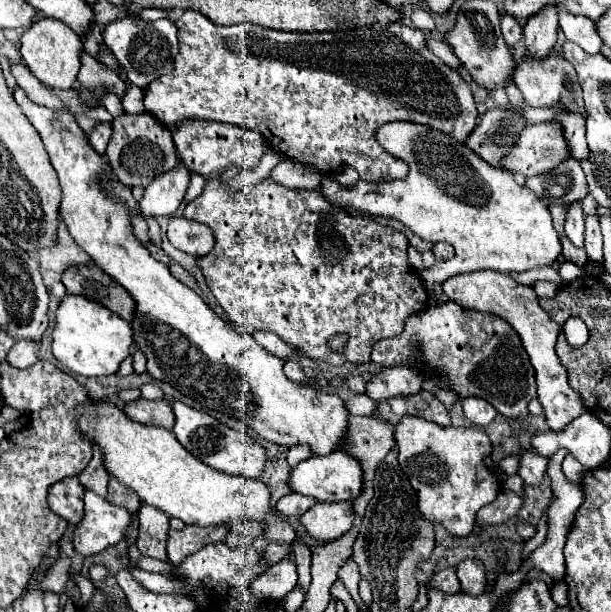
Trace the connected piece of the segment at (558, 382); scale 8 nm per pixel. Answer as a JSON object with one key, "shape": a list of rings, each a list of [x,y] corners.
{"shape":[[[476,270],[470,274],[458,274],[444,282],[444,292],[460,304],[464,310],[476,310],[482,314],[490,314],[496,318],[506,320],[514,332],[520,336],[524,350],[530,356],[530,364],[536,370],[536,382],[538,382],[538,400],[544,408],[546,424],[550,430],[564,430],[576,416],[582,416],[586,412],[586,406],[582,402],[582,396],[576,394],[576,390],[568,384],[566,368],[560,364],[560,358],[554,350],[556,338],[560,334],[560,326],[544,312],[538,304],[538,296],[530,286],[516,284],[508,274],[494,272],[494,270]]]}

